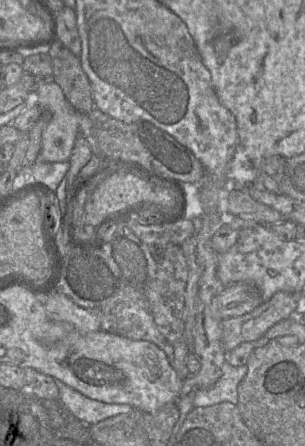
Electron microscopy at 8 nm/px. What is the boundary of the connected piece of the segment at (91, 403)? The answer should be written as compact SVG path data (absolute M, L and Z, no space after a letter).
M55 379L55 383L59 389L61 406L88 426L133 410L133 407L128 404L107 404L90 399L58 379Z

